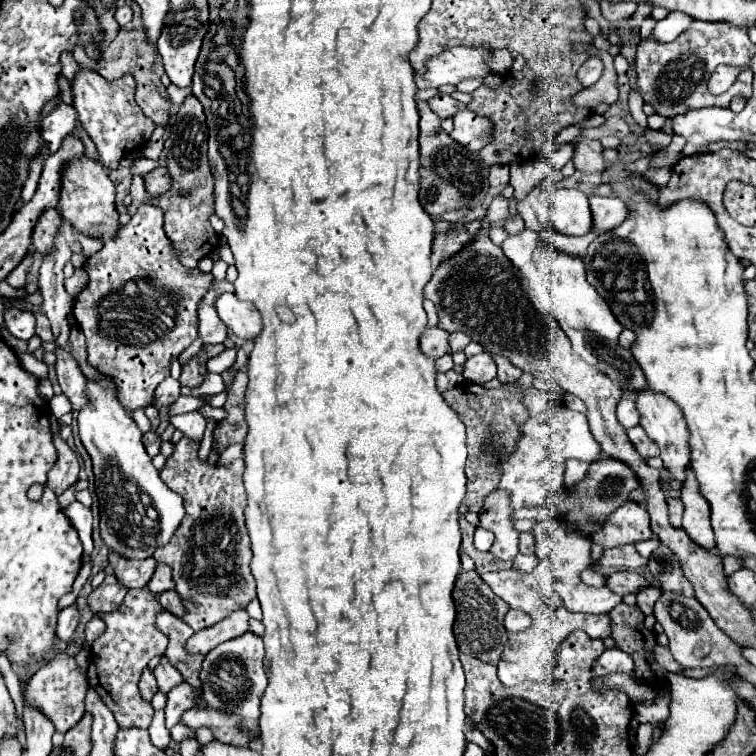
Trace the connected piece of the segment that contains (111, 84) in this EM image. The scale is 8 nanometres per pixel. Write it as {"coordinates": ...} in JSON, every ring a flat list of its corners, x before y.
{"coordinates":[[79,66,79,72,75,74,71,90,73,90,73,108,77,110,81,124,85,126,91,140,95,142,101,162,109,170,117,168,119,160,125,154,139,150,149,140,155,124,141,112,141,108,133,98,135,94,133,76,123,76,119,80,109,81,99,72]]}

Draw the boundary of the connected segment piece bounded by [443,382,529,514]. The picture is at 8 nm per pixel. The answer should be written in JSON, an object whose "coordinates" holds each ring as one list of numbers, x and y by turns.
{"coordinates":[[461,382,461,386,453,386,443,392,445,400,451,408,455,408,461,420,467,426,467,494,461,504,461,514,479,512,483,506,483,498,499,486,501,480,501,460,505,460,511,452,515,452,517,440,521,438,521,426,529,418,527,408,521,402,521,394,515,390,487,390,477,384]]}

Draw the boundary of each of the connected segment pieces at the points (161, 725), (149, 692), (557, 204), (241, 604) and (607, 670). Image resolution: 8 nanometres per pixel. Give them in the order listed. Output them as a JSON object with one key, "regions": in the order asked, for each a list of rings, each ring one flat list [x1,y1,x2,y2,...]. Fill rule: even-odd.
{"regions":[[[157,710,157,712,155,712,153,722,151,722,151,726,149,726,149,736,151,736,151,742,153,742,157,748,165,750,165,748,169,746,171,734,169,734,169,730,167,730,167,726,165,726,165,714,163,714,163,710]],[[149,668,143,672,143,676,141,676,141,680,139,680,139,690,141,690,141,696,143,696,145,700,151,700,153,694,157,692,155,676,153,676,153,672,151,672]],[[557,188,551,206,551,222,559,234,583,236,591,230,591,212,585,192,577,188]],[[181,438,175,444,173,454,167,458,163,470,159,470,161,480,183,496,187,516,177,528,173,540,153,554,161,564,173,568,173,578,177,582,177,594,185,600,187,614,183,620,197,632,209,628,229,612,245,608,249,600,255,598,255,580,249,570,251,548,249,536,245,532,243,510,247,504,247,494,243,488,243,458,231,462,229,466,217,468,197,458,199,444]],[[619,648,605,650,595,660,595,664,591,666,591,672,595,676,605,676,605,674,611,674,611,672,625,672,625,674,631,676,633,674,633,658]]]}

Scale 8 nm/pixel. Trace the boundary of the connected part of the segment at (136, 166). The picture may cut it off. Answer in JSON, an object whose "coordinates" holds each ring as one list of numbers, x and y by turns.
{"coordinates":[[137,158,137,160,133,160,129,170,131,170,133,176,137,176,137,174,147,174,149,170,153,170,161,164,165,164,165,162,155,162,155,160,149,160,149,158]]}

